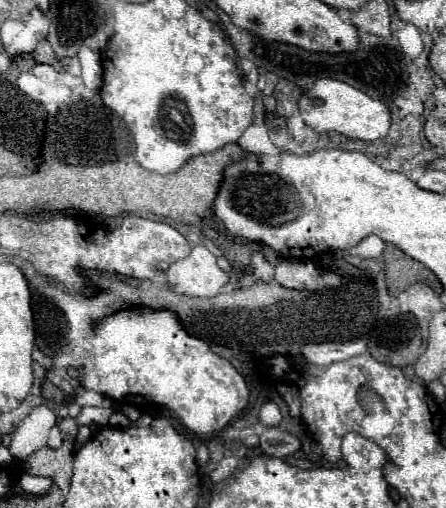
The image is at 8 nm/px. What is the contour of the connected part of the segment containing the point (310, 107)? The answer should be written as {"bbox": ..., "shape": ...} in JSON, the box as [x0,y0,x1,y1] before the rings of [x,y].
{"bbox":[298,78,390,142],"shape":[[[332,78],[316,80],[314,86],[300,96],[298,108],[300,108],[304,122],[316,134],[338,132],[346,138],[376,142],[376,140],[386,138],[386,134],[390,130],[390,110],[380,100],[374,100],[368,94],[364,94],[362,90],[358,90],[346,82],[340,82],[340,80],[332,80]]]}

